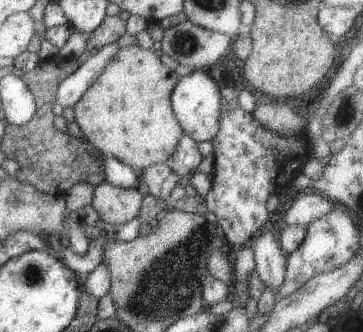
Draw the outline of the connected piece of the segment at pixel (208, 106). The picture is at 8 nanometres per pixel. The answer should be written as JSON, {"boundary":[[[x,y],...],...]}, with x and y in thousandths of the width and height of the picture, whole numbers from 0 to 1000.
{"boundary":[[[532,208],[523,223],[493,232],[468,280],[468,313],[507,404],[537,428],[581,422],[603,389],[606,292],[601,259],[570,208]]]}

